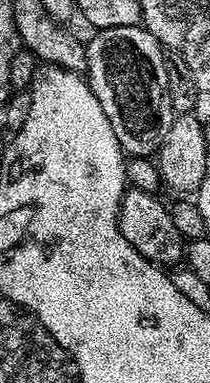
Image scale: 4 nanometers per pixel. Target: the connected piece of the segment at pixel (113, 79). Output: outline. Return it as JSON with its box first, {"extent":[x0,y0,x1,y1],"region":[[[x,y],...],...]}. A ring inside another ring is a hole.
{"extent":[87,26,174,157],"region":[[[115,26],[102,28],[92,33],[93,41],[88,41],[87,79],[89,88],[99,98],[99,106],[103,106],[103,114],[107,114],[107,122],[111,122],[111,130],[115,130],[115,138],[121,144],[122,153],[129,156],[152,157],[159,151],[167,138],[167,130],[173,124],[174,111],[169,93],[169,65],[166,53],[161,44],[144,26]]]}

